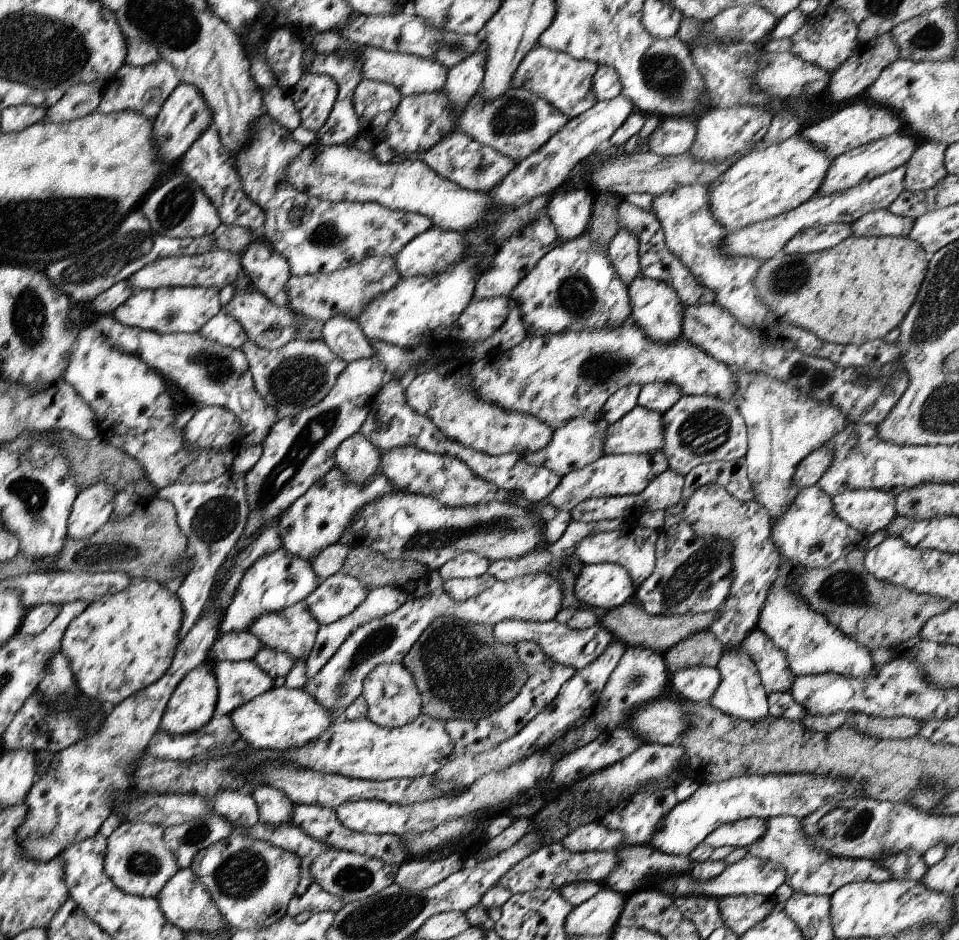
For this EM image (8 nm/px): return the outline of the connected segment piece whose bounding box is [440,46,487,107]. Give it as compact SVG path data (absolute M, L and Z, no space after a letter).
M482 46L479 51L465 58L461 63L452 67L447 74L444 86L440 92L444 93L452 107L464 107L469 99L480 90L487 61L487 48Z

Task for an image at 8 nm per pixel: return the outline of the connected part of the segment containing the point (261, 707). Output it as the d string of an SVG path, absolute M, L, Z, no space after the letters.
M286 685L272 687L263 695L245 702L230 714L234 728L241 739L255 749L288 750L315 741L328 730L333 718L325 707L303 688L291 689Z

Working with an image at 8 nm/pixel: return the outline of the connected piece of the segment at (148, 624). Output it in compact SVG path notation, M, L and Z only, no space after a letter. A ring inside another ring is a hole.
M134 579L121 591L92 601L64 631L60 649L69 658L77 688L88 699L99 700L110 707L160 680L170 668L181 638L183 606L177 593L154 579Z

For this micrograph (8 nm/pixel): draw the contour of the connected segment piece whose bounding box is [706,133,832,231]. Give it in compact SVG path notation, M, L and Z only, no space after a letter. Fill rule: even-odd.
M798 133L768 148L756 148L731 164L707 188L711 215L728 231L743 229L788 212L816 196L831 158Z

